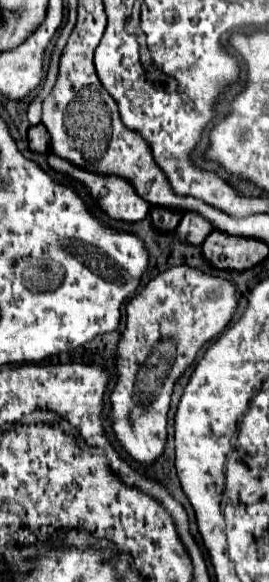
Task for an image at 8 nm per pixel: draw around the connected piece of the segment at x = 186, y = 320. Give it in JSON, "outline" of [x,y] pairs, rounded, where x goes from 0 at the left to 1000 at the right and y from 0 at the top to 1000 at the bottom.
{"outline":[[[662,455],[572,476],[476,527],[468,569],[439,589],[439,662],[416,675],[416,737],[454,768],[520,796],[565,796],[617,761],[617,720],[654,651],[743,596],[833,569],[885,531],[870,483]]]}

